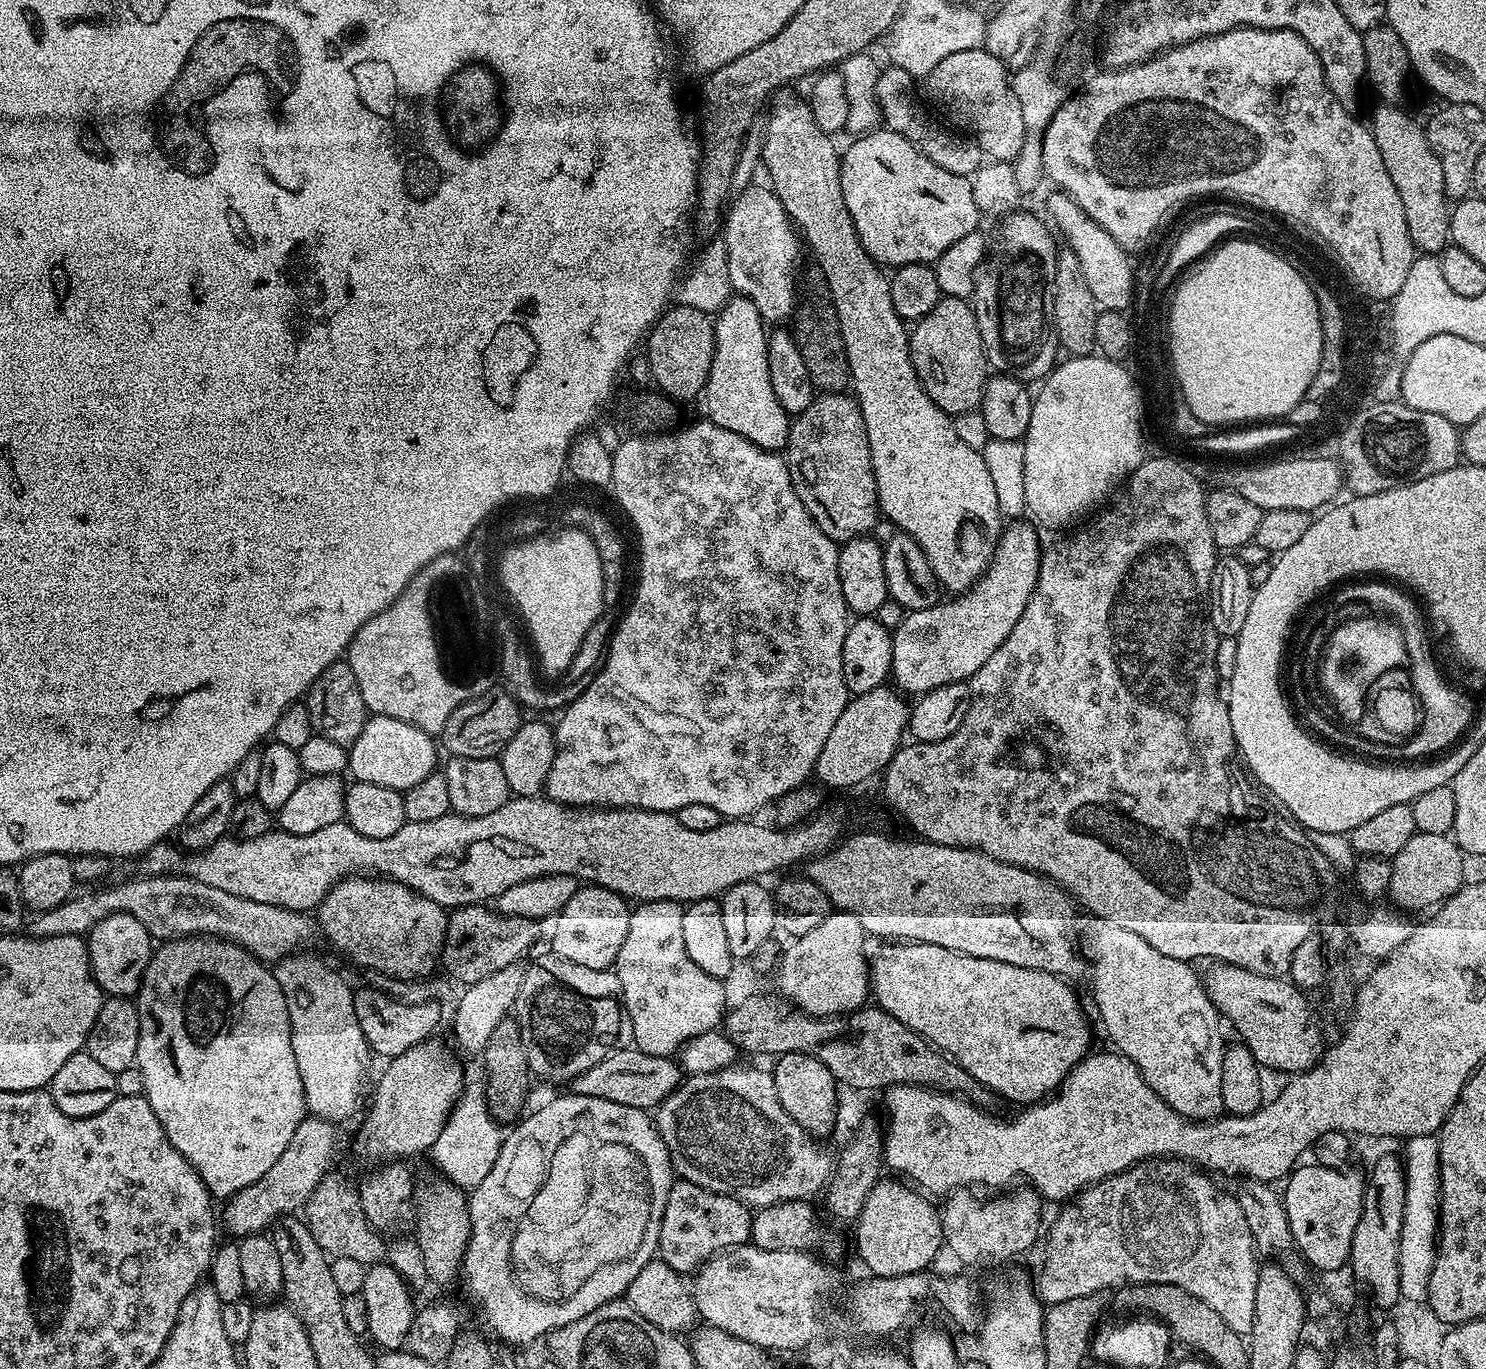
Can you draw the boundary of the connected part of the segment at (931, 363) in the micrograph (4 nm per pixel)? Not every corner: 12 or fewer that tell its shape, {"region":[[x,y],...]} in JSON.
{"region":[[941,295],[911,325],[920,385],[955,418],[990,365],[968,300]]}

